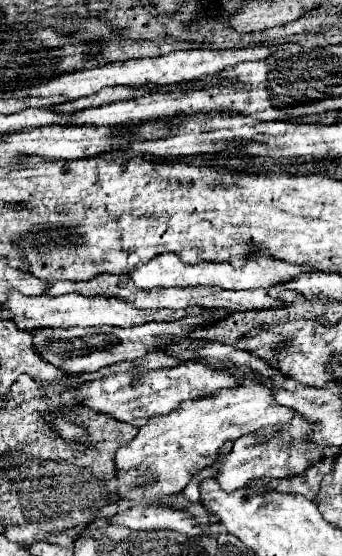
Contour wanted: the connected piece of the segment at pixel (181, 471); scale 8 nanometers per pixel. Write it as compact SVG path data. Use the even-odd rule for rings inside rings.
M243 382L235 390L219 390L211 396L201 396L197 400L181 402L171 414L165 416L153 416L139 432L137 436L117 450L115 456L115 468L117 468L117 480L119 480L119 496L129 500L149 500L149 498L161 498L169 494L179 494L189 480L203 470L205 466L211 466L217 460L219 448L225 442L235 442L241 436L257 436L263 428L275 428L285 426L293 418L293 410L285 408L275 402L273 390L259 382Z

